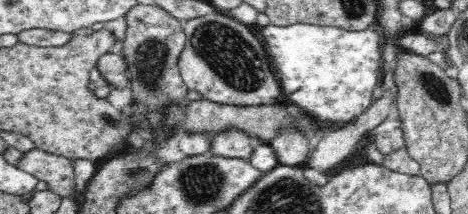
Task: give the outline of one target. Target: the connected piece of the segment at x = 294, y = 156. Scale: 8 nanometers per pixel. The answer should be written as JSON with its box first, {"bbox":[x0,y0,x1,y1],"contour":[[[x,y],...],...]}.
{"bbox":[269,131,309,167],"contour":[[[281,131],[269,144],[276,155],[278,165],[295,167],[308,161],[309,142],[305,136],[296,131]]]}

